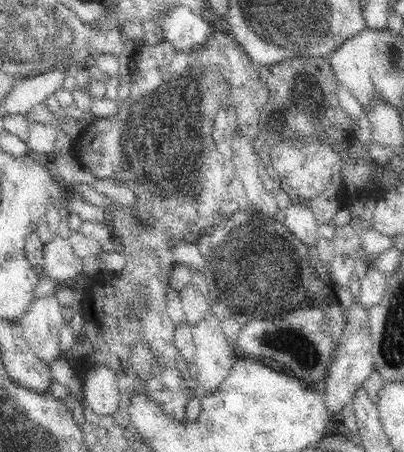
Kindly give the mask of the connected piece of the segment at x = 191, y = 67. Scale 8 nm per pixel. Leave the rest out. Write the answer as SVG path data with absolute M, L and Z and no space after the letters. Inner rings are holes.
M215 30L206 41L206 46L192 54L175 52L169 42L165 41L158 45L147 43L143 48L138 67L139 71L130 79L132 86L130 95L125 98L126 101L117 111L117 115L107 119L97 118L92 125L84 129L81 136L71 141L67 147L73 158L81 166L87 167L93 173L93 177L115 179L117 185L123 186L123 189L131 189L131 193L135 193L135 201L131 201L131 205L123 205L115 203L113 197L107 197L109 205L105 209L107 209L107 217L111 217L108 228L111 233L115 233L119 237L120 245L124 248L124 267L118 276L109 277L108 284L95 285L93 283L91 285L91 311L101 327L97 327L95 333L81 334L81 338L75 339L75 345L72 345L60 358L69 362L79 373L84 387L87 370L105 365L111 369L115 368L121 374L121 367L125 366L125 361L121 361L121 359L123 359L123 355L127 355L125 349L135 347L137 341L148 341L148 337L151 337L151 341L153 341L151 347L157 349L155 351L157 359L167 357L167 365L158 368L153 384L135 384L134 386L147 389L149 398L162 405L162 411L167 417L172 417L182 423L186 419L185 405L197 396L194 393L196 380L195 376L183 377L180 374L179 371L185 371L187 364L190 363L184 357L179 357L179 353L175 353L175 347L171 343L161 345L165 339L169 339L173 335L174 329L167 329L167 327L157 329L155 327L155 325L163 325L163 320L167 320L167 299L174 295L169 286L173 261L171 261L171 255L165 255L165 253L172 253L172 249L179 242L193 245L204 240L207 227L215 228L209 241L210 248L217 247L219 241L229 234L229 226L224 222L239 211L250 211L249 199L247 199L243 182L237 175L233 161L225 159L213 143L211 123L221 107L231 109L230 114L233 113L231 120L234 121L234 125L242 130L243 135L254 138L256 134L253 135L253 130L257 133L256 128L261 111L268 103L271 94L268 86L259 78L256 65L245 54L241 44L228 32ZM141 281L146 281L148 284L146 315L142 322L129 322L125 316L129 313L127 307L135 293L137 283L141 283Z

